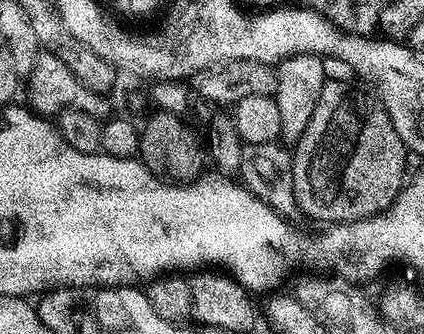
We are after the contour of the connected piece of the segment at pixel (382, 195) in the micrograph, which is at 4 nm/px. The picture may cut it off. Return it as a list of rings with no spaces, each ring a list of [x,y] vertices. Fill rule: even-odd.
[[[327,79],[324,89],[320,89],[320,101],[316,101],[316,113],[312,113],[308,129],[304,129],[292,147],[292,177],[297,210],[303,211],[310,219],[319,219],[322,225],[351,223],[387,211],[408,179],[406,152],[407,147],[396,133],[385,105],[373,90],[354,83]]]

